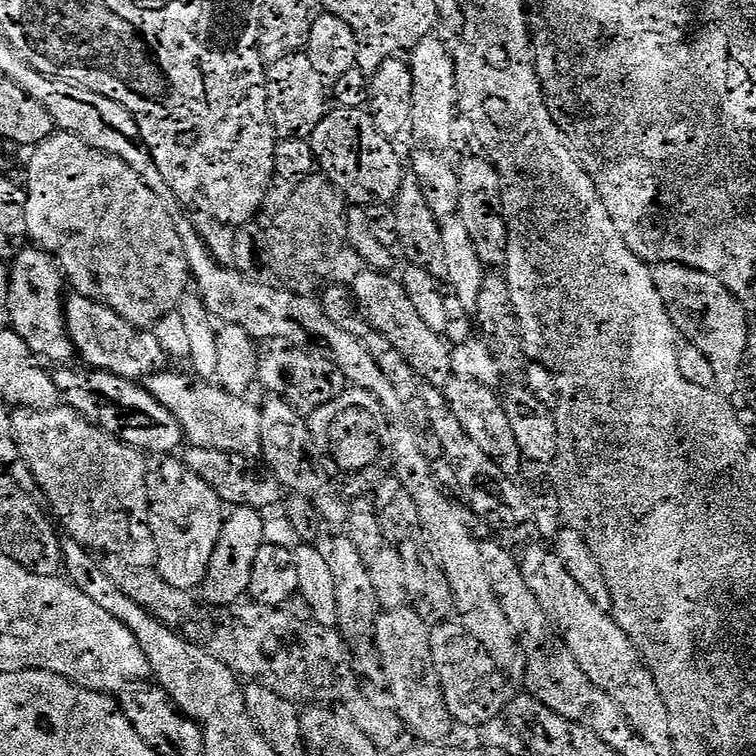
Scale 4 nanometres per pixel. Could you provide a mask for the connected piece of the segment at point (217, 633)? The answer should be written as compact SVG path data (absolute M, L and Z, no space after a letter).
M253 602L232 603L228 607L221 607L218 614L220 617L212 628L212 637L206 640L206 647L210 654L214 654L214 658L222 661L230 671L236 673L237 677L269 687L274 693L293 702L301 702L300 700L331 702L343 709L346 715L361 728L373 748L383 750L383 748L395 746L396 739L399 738L400 732L402 733L400 717L391 707L379 708L360 689L360 680L352 673L352 668L348 665L348 656L350 657L348 643L336 628L327 628L311 619L300 620L283 607Z

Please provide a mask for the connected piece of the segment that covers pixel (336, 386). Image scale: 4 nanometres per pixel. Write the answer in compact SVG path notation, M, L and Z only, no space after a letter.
M270 340L259 353L259 383L273 392L283 403L292 405L301 414L311 414L338 398L349 387L348 380L334 362L312 350L296 348L283 340Z

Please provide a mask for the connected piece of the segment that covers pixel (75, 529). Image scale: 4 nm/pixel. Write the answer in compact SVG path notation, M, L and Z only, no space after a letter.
M67 406L50 410L15 409L12 412L12 429L18 442L19 459L28 463L37 486L48 499L47 507L54 516L56 511L59 527L63 531L65 528L75 543L100 554L117 556L130 562L130 566L150 568L155 565L156 539L150 523L150 464L148 468L144 461L147 460L145 453L123 444L120 437L104 432Z

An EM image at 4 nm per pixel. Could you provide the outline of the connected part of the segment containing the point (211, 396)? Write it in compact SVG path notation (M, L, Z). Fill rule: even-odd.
M161 370L147 377L146 387L184 427L184 439L193 448L222 450L253 458L262 450L262 412L243 395L228 393L219 383L188 372Z

